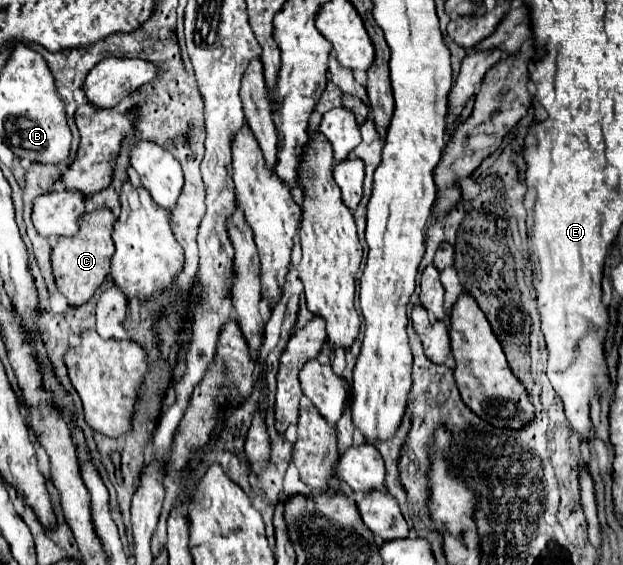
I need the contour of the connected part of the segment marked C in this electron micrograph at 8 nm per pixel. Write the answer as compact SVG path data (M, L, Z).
M102 207L94 209L92 213L86 213L80 221L78 235L72 237L60 237L56 247L52 249L52 269L56 277L56 287L62 295L66 295L70 305L82 305L88 303L98 287L106 281L108 269L110 269L110 257L114 255L114 241L112 241L112 229L118 217Z

